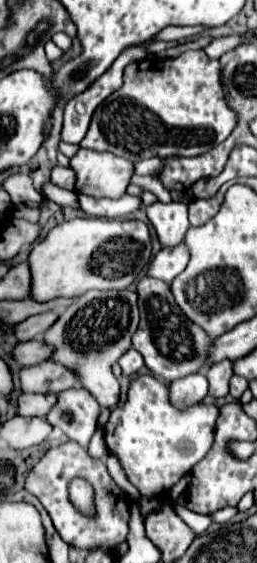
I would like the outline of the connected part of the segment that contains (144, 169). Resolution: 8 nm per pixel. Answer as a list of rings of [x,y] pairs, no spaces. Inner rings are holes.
[[[158,159],[138,161],[138,163],[134,165],[134,169],[136,169],[136,173],[138,173],[138,175],[154,175],[160,167],[162,167],[162,161],[158,161]]]

